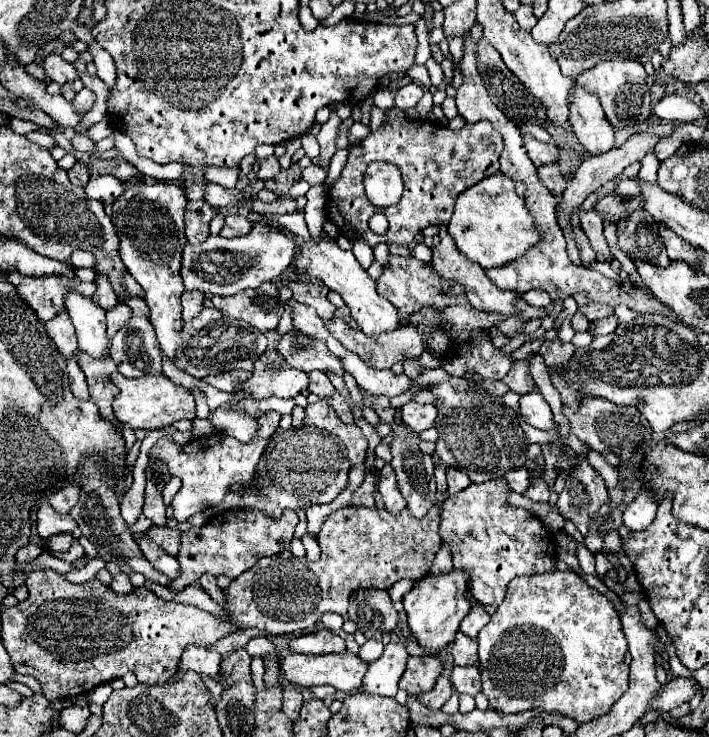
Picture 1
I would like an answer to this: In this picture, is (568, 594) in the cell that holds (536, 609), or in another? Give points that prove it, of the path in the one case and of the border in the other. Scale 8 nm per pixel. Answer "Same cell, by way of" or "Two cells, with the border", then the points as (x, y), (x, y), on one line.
Same cell, by way of (552, 607)

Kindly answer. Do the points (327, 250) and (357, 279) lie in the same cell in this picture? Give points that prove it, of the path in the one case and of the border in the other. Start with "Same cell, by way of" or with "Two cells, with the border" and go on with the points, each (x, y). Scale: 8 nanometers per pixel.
Same cell, by way of (343, 264)

